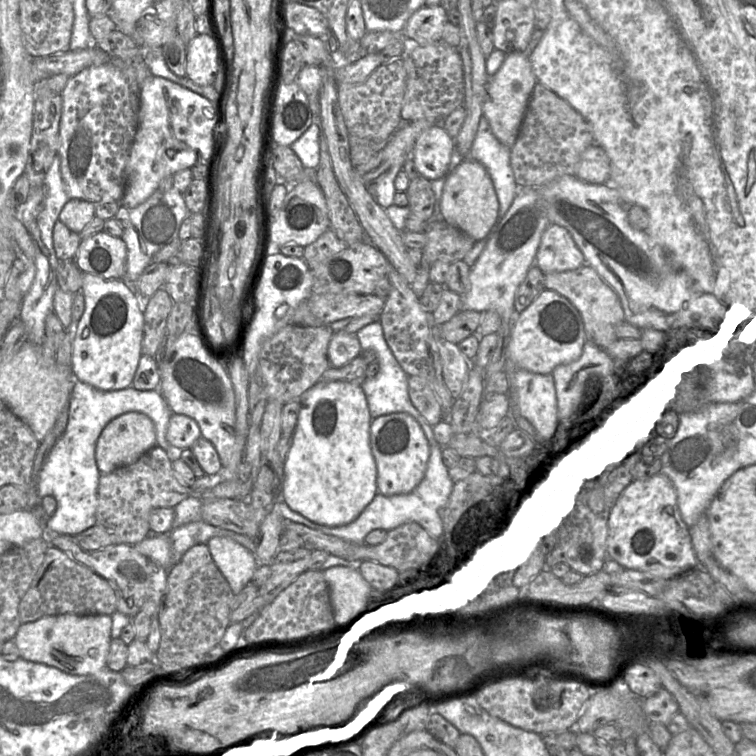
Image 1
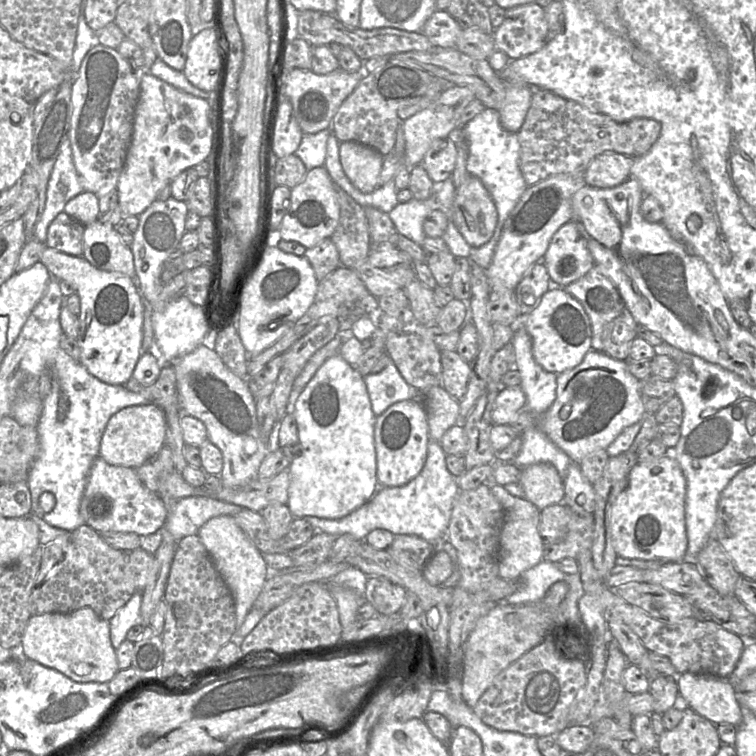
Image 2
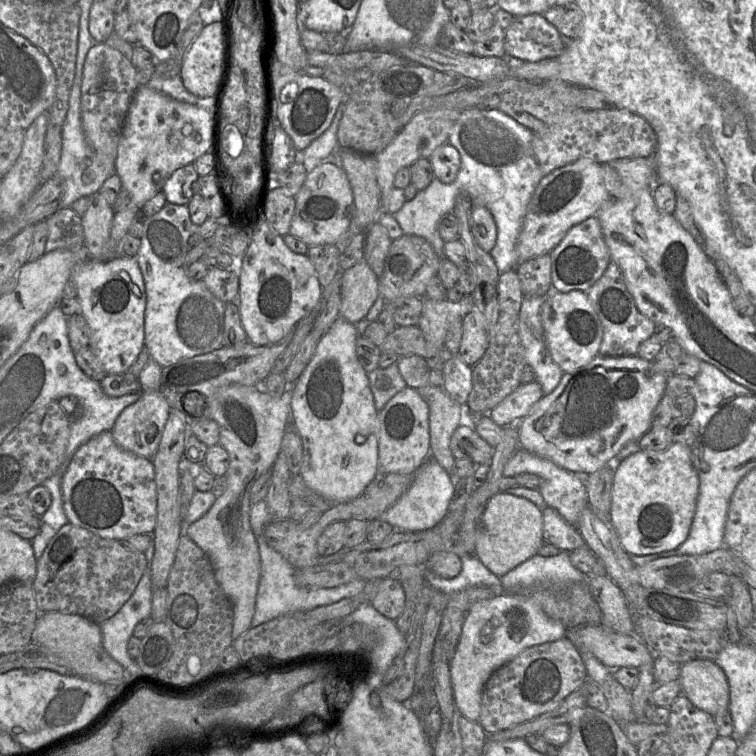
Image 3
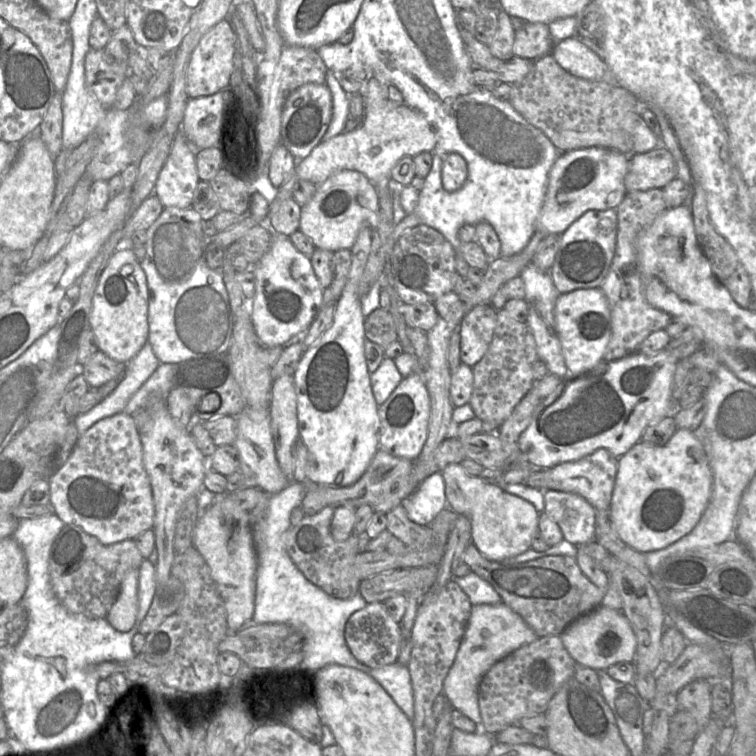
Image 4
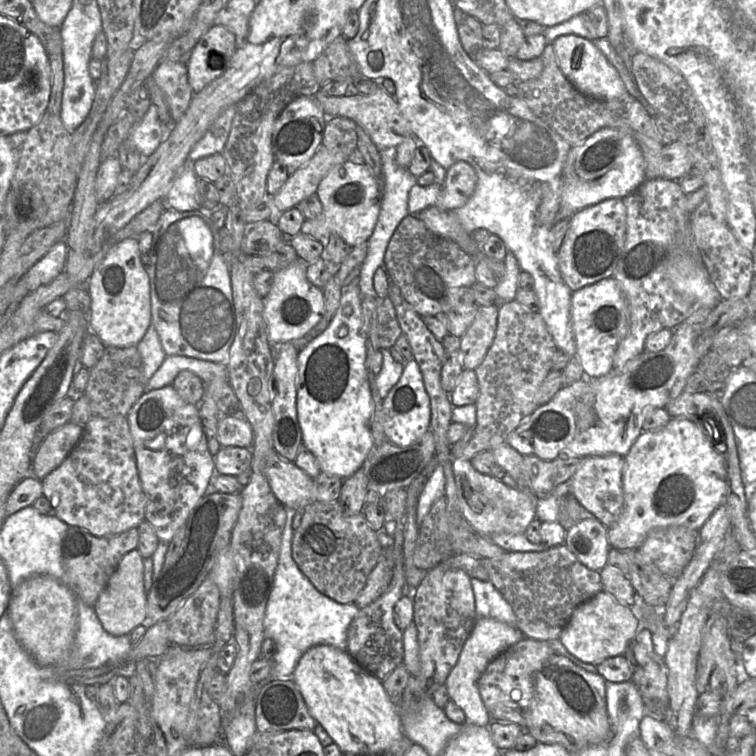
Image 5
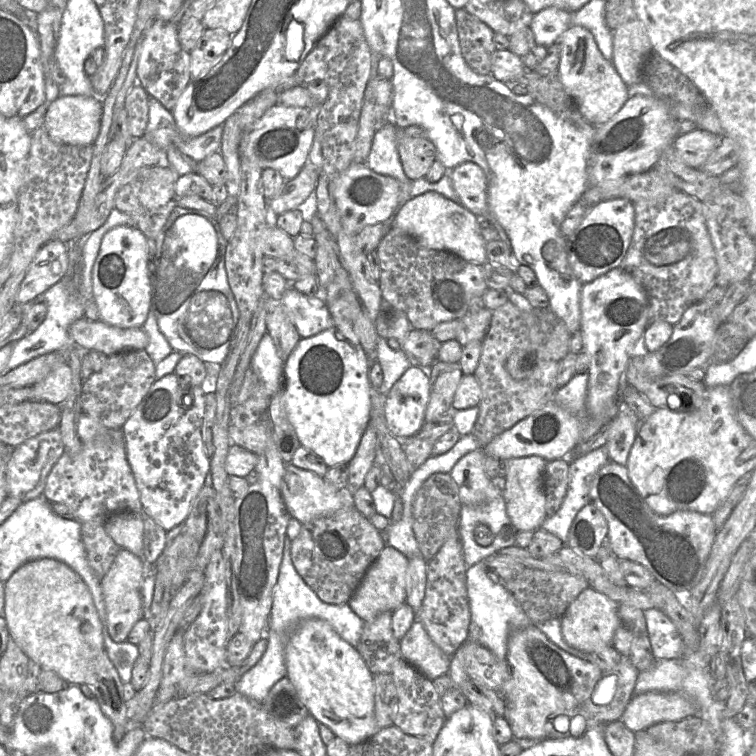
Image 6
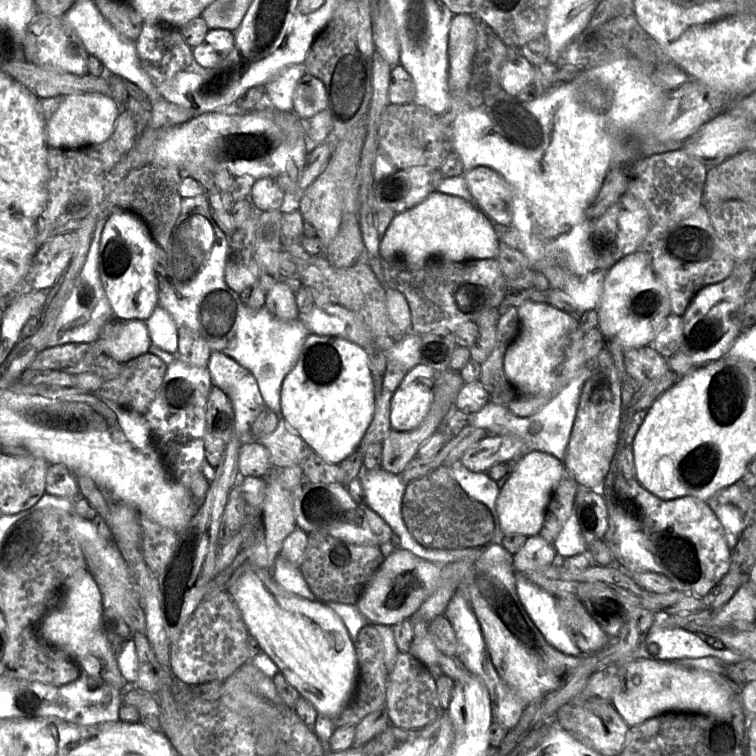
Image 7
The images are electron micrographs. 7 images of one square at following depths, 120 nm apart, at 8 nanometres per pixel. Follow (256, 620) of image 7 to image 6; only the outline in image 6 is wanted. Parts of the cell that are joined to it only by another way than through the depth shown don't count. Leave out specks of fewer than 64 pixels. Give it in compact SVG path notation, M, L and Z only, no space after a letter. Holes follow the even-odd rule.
M309 619L301 623L288 637L284 655L286 677L293 684L310 715L318 723L327 726L335 736L350 746L366 741L379 731L374 715L374 675L357 650L344 641L330 624L321 619Z

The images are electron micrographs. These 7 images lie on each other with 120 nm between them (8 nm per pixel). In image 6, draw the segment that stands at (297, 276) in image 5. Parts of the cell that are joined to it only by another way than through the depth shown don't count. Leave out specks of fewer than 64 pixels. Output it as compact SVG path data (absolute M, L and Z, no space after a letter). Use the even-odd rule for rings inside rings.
M290 285L281 297L301 338L308 338L334 326L322 295L306 296Z

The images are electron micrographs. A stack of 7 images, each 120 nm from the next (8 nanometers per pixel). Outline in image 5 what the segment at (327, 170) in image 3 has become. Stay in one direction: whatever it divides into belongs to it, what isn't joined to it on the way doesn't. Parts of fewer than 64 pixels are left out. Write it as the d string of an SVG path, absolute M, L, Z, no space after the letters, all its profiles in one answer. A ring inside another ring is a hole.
M346 161L336 165L322 179L316 194L322 203L322 213L315 219L305 219L302 233L320 242L337 235L351 247L368 241L380 213L382 186L364 163Z

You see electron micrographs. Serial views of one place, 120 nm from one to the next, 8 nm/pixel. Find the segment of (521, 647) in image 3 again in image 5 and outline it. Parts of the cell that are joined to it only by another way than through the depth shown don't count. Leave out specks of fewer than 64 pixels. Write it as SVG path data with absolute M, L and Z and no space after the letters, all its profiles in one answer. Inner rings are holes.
M477 618L474 627L467 638L456 664L451 669L445 685L449 699L465 713L468 723L478 726L489 726L492 722L485 708L478 689L478 679L487 665L510 646L520 642L524 634L518 627L500 622L493 618Z

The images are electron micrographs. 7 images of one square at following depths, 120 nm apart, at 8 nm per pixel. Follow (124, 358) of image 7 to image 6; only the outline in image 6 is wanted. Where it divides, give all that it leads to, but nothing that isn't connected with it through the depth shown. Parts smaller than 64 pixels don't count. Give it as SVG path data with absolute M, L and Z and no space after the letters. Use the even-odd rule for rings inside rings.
M85 317L72 323L68 332L73 345L97 350L106 356L124 350L143 350L148 345L148 336L142 327L119 328Z

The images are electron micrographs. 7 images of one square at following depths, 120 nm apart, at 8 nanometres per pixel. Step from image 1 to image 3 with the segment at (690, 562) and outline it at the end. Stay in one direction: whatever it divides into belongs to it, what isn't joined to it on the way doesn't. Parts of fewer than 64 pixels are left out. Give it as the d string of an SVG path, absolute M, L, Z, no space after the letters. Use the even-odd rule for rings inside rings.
M685 442L673 443L663 452L639 451L615 467L610 519L623 549L630 555L657 554L681 546L687 539L699 494L699 474Z

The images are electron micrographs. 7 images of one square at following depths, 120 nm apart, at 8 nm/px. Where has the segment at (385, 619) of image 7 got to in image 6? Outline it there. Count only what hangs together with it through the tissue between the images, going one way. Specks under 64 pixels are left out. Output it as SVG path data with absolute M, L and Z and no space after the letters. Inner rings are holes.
M386 545L377 560L369 567L358 588L347 602L352 611L365 623L383 612L393 612L406 602L406 573L409 559L397 549Z

